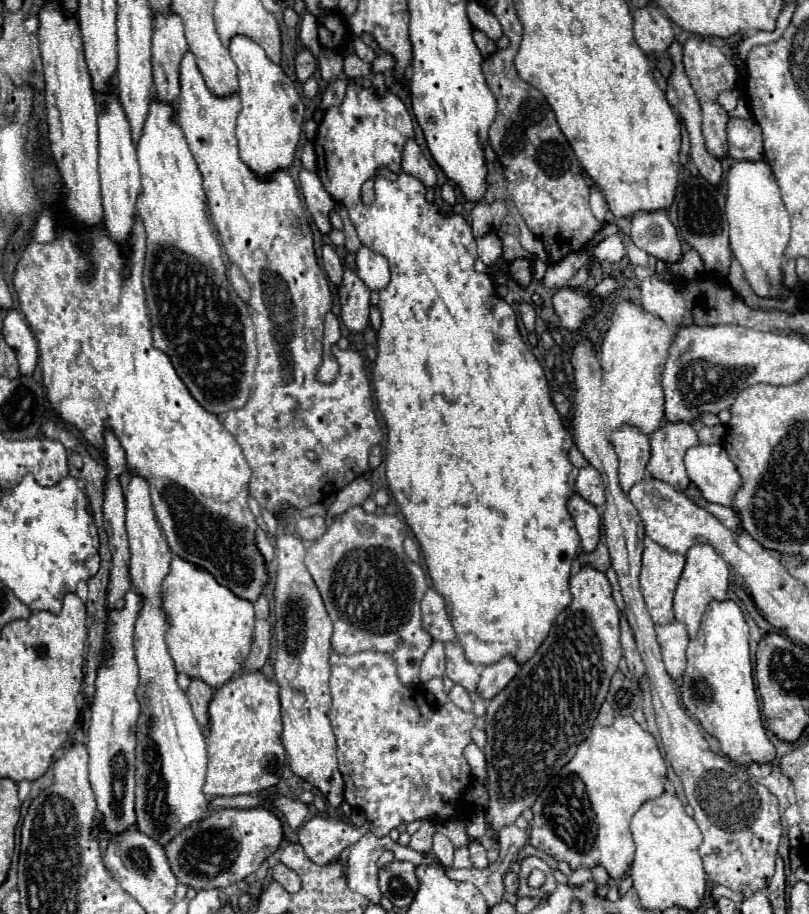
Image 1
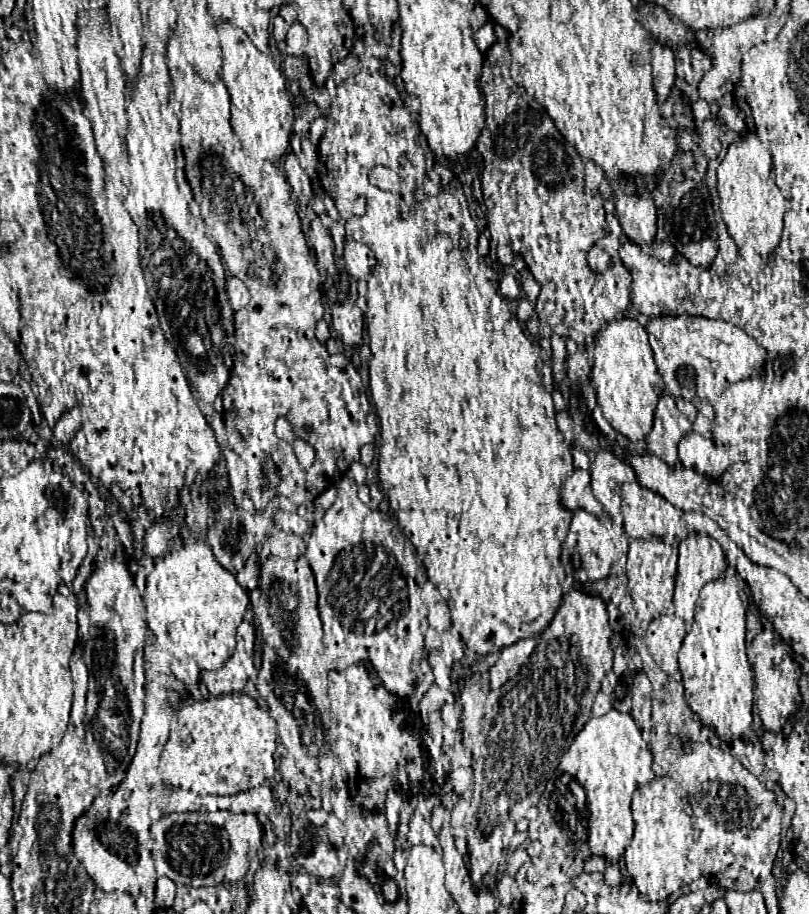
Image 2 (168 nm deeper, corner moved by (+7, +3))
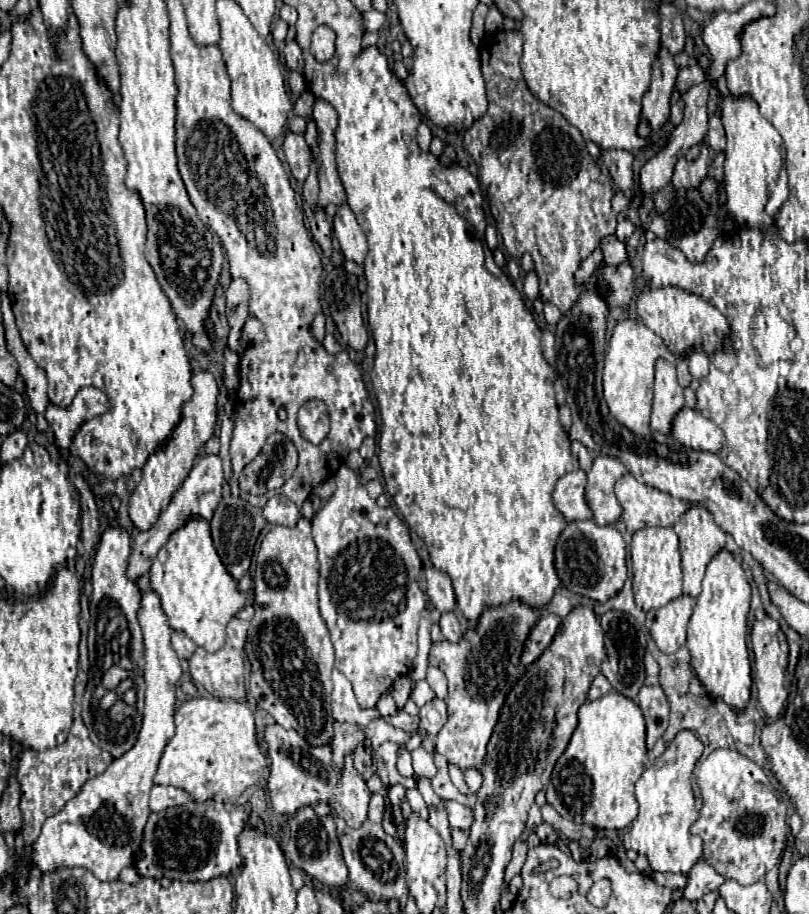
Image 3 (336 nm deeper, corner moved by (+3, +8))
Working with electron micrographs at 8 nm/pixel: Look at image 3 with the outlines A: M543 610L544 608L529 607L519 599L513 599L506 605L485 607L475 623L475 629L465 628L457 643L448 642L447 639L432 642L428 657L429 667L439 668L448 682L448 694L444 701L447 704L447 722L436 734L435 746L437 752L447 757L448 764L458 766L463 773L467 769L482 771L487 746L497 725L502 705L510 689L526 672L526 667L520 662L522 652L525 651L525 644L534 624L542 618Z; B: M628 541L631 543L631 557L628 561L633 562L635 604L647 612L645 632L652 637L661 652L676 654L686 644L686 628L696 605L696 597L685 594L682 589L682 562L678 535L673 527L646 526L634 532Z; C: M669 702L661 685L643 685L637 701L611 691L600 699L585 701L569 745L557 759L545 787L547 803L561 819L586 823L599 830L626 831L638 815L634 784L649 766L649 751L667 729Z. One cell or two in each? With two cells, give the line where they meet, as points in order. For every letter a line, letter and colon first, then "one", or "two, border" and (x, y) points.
A: one
B: two, border (684, 593), (666, 604), (650, 609), (647, 612)
C: two, border (637, 701), (637, 705), (644, 717), (646, 748)

